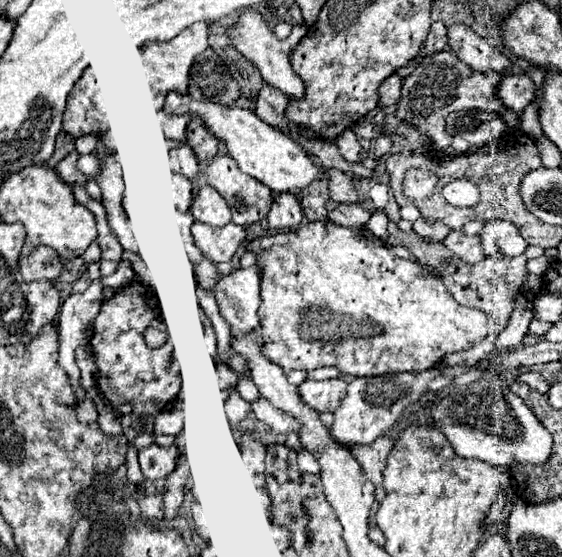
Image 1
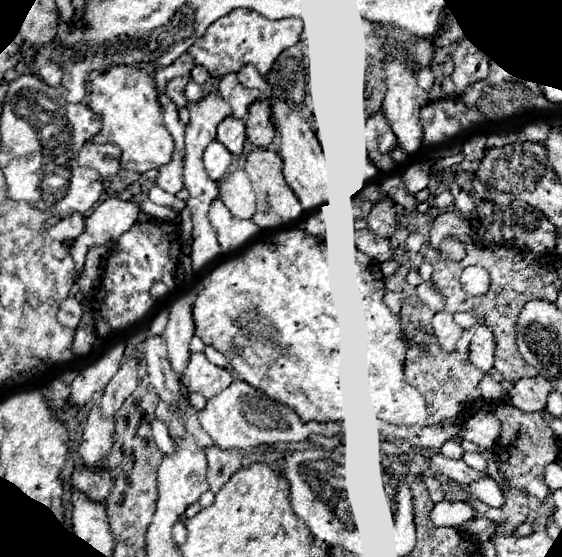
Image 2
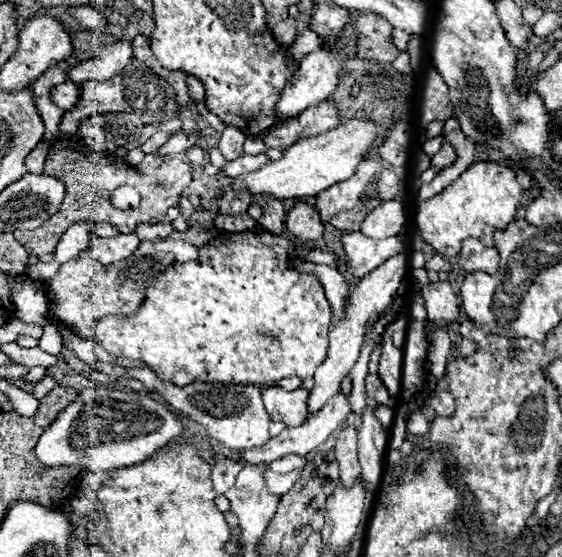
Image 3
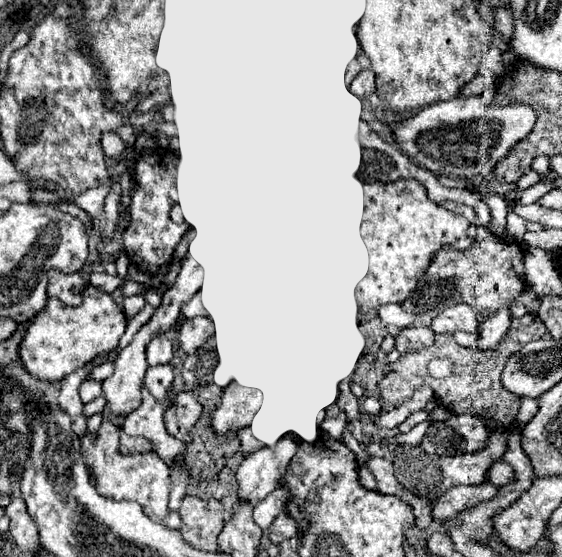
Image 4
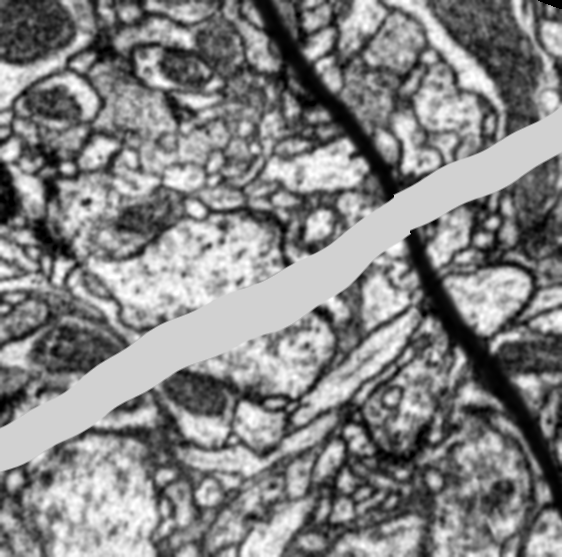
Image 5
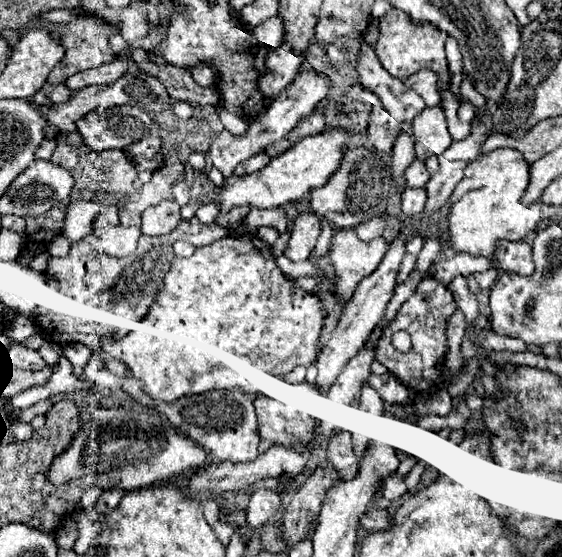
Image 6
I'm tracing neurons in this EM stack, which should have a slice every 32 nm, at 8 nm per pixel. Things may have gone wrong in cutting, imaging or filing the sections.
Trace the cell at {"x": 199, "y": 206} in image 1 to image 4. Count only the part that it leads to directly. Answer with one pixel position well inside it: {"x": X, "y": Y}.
{"x": 195, "y": 331}

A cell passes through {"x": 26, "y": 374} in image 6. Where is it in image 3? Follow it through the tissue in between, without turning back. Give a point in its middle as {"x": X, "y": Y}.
{"x": 12, "y": 371}

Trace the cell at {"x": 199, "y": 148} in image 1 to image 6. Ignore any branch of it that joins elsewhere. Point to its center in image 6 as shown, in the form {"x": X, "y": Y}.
{"x": 385, "y": 123}

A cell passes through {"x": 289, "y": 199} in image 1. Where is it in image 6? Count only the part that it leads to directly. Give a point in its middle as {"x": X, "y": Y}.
{"x": 306, "y": 228}

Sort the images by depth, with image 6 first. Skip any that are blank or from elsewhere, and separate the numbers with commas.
6, 5, 4, 3, 2, 1

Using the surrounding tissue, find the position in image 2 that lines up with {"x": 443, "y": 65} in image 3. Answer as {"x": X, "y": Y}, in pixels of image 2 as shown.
{"x": 221, "y": 9}

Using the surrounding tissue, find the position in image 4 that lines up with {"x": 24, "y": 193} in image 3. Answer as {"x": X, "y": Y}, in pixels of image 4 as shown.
{"x": 539, "y": 376}

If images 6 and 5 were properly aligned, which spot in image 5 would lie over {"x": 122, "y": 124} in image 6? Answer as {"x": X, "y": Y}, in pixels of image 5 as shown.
{"x": 181, "y": 70}

